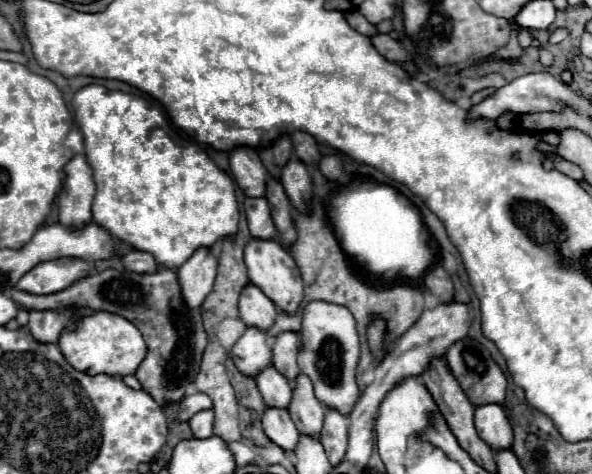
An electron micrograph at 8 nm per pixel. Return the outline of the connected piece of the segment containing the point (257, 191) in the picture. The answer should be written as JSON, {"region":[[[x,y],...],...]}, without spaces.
{"region":[[[249,146],[235,148],[231,152],[229,164],[231,164],[231,172],[233,172],[239,188],[245,192],[245,196],[263,196],[267,170],[261,164],[255,148],[249,148]]]}

